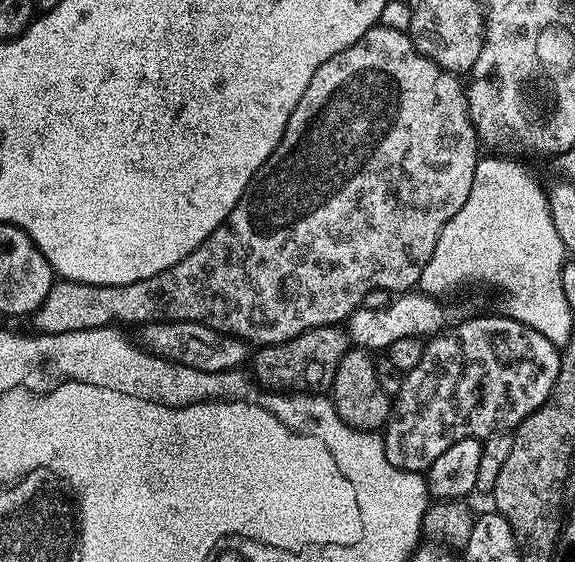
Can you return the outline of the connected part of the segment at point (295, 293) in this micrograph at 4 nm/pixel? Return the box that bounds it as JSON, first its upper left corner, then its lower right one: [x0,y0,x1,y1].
[33,26,481,345]

